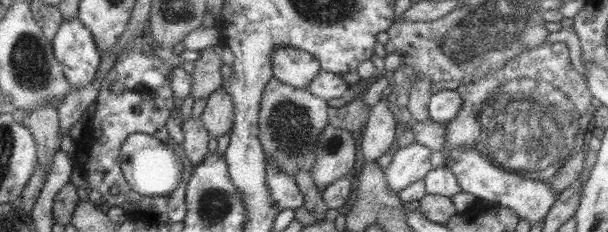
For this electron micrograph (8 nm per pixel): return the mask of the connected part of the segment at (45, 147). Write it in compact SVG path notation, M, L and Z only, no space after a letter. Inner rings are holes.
M40 106L31 111L24 123L32 132L36 142L36 165L44 166L47 169L47 173L52 156L59 150L58 120L57 108Z

